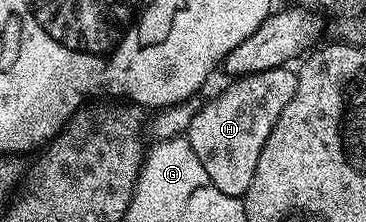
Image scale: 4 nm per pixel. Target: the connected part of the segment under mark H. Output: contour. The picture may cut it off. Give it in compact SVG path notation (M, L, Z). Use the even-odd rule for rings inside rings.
M277 66L268 72L235 78L229 84L231 86L220 91L207 106L197 107L185 137L190 139L192 152L196 152L200 164L204 164L208 180L212 180L220 192L242 198L248 192L248 184L252 184L256 162L276 120L280 120L280 112L284 112L292 96L296 96L298 75L293 69Z

